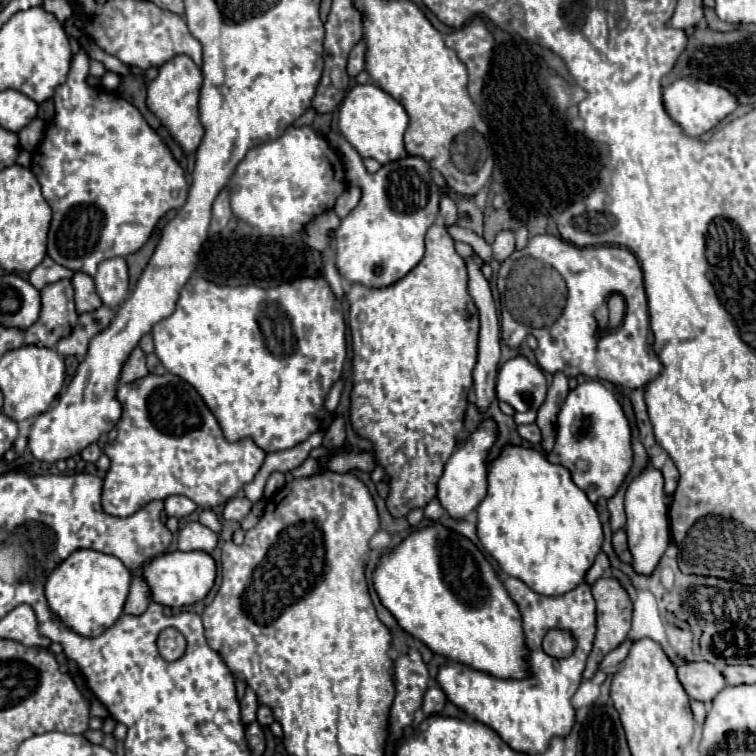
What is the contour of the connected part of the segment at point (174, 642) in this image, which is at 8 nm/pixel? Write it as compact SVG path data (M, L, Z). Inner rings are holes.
M174 628L162 630L158 636L158 652L166 660L176 660L180 658L186 650L185 638Z

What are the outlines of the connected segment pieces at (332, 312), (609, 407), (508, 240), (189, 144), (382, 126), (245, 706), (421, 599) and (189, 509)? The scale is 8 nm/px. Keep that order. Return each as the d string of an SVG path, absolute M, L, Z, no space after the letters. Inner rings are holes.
M192 276L186 286L180 290L180 298L176 302L176 310L172 312L172 316L168 316L166 320L158 322L152 328L152 336L154 336L154 352L160 358L162 366L170 372L180 376L182 380L190 382L198 394L202 396L202 400L206 402L206 406L210 408L210 412L216 416L224 438L228 442L236 442L242 438L252 438L254 444L258 448L262 448L264 452L276 452L276 450L288 450L294 448L298 444L302 444L304 440L308 440L310 434L314 434L324 418L326 418L326 408L324 408L324 400L326 394L330 392L332 384L340 378L342 374L342 366L346 360L346 322L344 322L344 310L342 310L342 302L334 296L330 284L320 276L320 278L298 278L294 282L286 282L274 288L258 288L258 286L218 286L214 282L206 282L200 276Z
M596 380L578 384L574 390L570 390L558 414L556 444L548 454L548 460L568 468L574 484L586 492L592 504L596 504L600 498L608 500L616 496L632 468L632 458L634 452L630 444L630 424L614 394ZM576 460L586 460L586 470L578 470Z
M508 230L500 232L492 244L492 252L496 262L504 262L514 252L514 234Z
M178 54L170 62L160 66L156 80L148 84L148 108L170 130L172 138L182 146L186 154L194 152L204 138L204 128L198 118L200 88L202 88L202 72L186 54Z
M358 84L354 86L348 96L344 98L342 106L338 108L338 129L344 138L352 144L352 148L362 158L374 158L380 164L388 164L406 156L402 136L408 126L408 114L404 106L386 94L376 84Z
M246 688L244 698L240 700L240 708L242 708L242 722L250 724L252 720L256 720L256 710L258 710L258 698L254 694L254 690Z
M438 524L410 534L396 550L380 558L372 582L384 608L434 654L474 666L474 670L490 670L494 678L526 674L518 606L506 594L492 564L462 534Z
M168 496L164 500L164 510L166 510L168 516L184 518L184 516L188 516L188 514L192 514L196 510L196 504L186 496Z

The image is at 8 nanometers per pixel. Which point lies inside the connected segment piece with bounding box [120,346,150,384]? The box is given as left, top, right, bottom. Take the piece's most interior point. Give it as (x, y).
(135, 367)

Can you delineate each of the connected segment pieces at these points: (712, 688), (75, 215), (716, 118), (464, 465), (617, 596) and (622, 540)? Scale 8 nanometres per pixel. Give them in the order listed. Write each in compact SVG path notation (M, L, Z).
M670 658L676 666L678 680L684 686L686 694L694 700L710 704L710 700L724 688L726 680L720 670L712 668L710 662L682 662L682 658Z
M80 48L72 60L68 80L54 92L56 116L46 128L46 136L32 154L32 172L42 186L42 194L54 216L48 232L48 256L64 268L84 270L94 276L98 264L106 258L128 256L138 252L158 220L172 208L182 208L188 194L188 182L182 166L174 160L170 148L148 126L136 106L128 100L106 92L104 88L88 86L90 59Z
M694 76L672 82L662 92L662 100L664 100L664 110L668 112L668 116L684 130L684 134L688 134L692 138L700 138L704 132L718 126L720 120L724 120L728 114L732 114L738 106L738 98L734 98L734 94L730 94L730 90L716 86L716 84L702 82L700 78L694 78Z
M486 420L472 436L470 440L458 448L450 460L444 466L444 474L438 482L438 500L442 504L442 508L454 518L454 520L464 520L468 518L476 506L482 502L482 498L486 496L486 454L490 450L490 446L496 440L496 424L492 420Z
M600 578L592 584L592 594L596 600L596 640L594 640L594 648L588 656L588 664L584 670L584 680L590 680L594 676L594 672L598 670L602 658L614 650L618 644L622 644L630 632L630 622L632 622L632 602L628 598L628 594L622 590L622 586L618 584L618 580L614 578Z
M618 530L612 538L612 546L614 546L614 552L616 556L620 558L620 562L630 562L630 552L628 552L628 544L626 544L626 532L624 530Z

